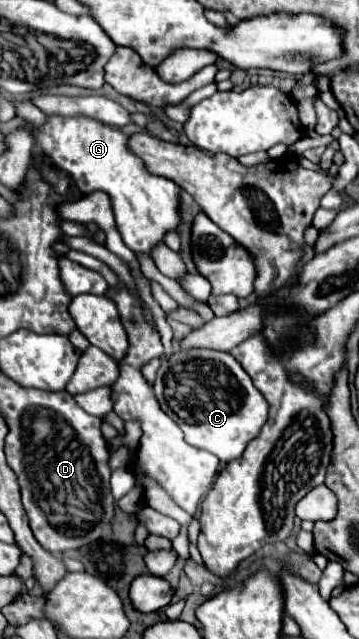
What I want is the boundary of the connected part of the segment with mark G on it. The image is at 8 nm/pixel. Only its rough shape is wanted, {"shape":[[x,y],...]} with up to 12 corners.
{"shape":[[47,115],[35,143],[79,191],[105,191],[133,253],[179,225],[179,185],[129,135]]}

